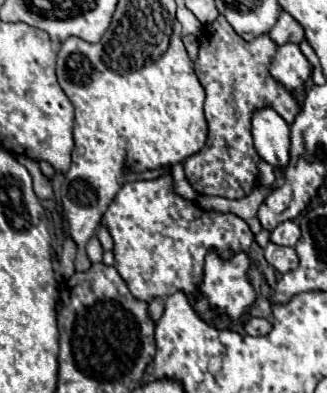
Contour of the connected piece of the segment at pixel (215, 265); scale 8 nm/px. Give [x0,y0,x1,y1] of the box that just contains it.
[195,253,255,323]

